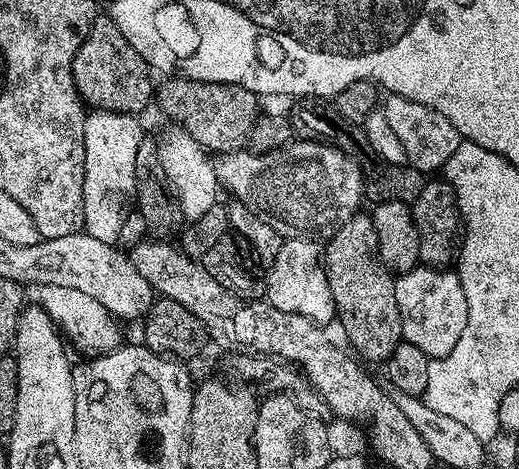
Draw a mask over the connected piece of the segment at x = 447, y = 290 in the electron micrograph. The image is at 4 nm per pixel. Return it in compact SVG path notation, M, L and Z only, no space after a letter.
M419 264L406 274L397 275L394 279L394 287L396 308L400 308L400 324L404 341L408 344L416 344L416 348L420 348L420 352L424 352L430 358L446 358L448 352L456 348L456 340L460 340L461 334L470 324L468 312L470 301L464 300L464 288L460 288L457 273L450 268L435 268Z

